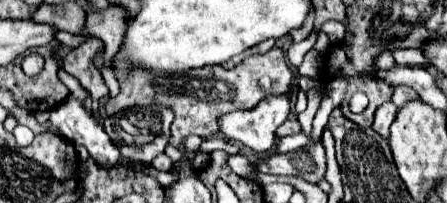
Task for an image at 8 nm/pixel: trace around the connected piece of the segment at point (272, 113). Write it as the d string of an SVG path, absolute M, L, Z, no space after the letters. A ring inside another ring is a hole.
M269 96L265 100L261 100L261 104L249 112L231 112L229 116L221 116L221 132L225 138L231 140L239 140L243 142L247 148L251 148L257 154L265 154L267 150L271 150L275 146L275 130L287 120L289 116L289 96Z

